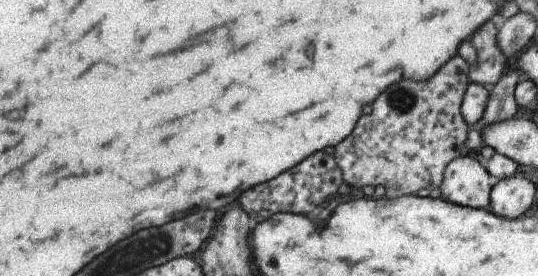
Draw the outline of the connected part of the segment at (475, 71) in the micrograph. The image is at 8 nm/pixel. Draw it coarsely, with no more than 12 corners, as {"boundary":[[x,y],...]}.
{"boundary":[[492,23],[478,29],[471,45],[478,65],[469,81],[492,86],[506,57],[496,47]]}

